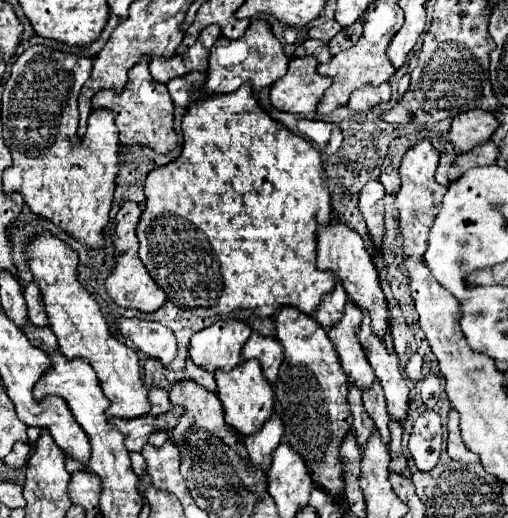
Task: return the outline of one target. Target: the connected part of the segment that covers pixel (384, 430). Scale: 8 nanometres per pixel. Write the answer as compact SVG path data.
M374 382L370 390L362 392L362 402L364 402L364 408L366 408L368 416L374 420L380 436L384 438L384 442L388 446L388 442L390 442L390 430L388 430L390 416L386 412L386 400L384 400L384 392L382 392L380 382Z

